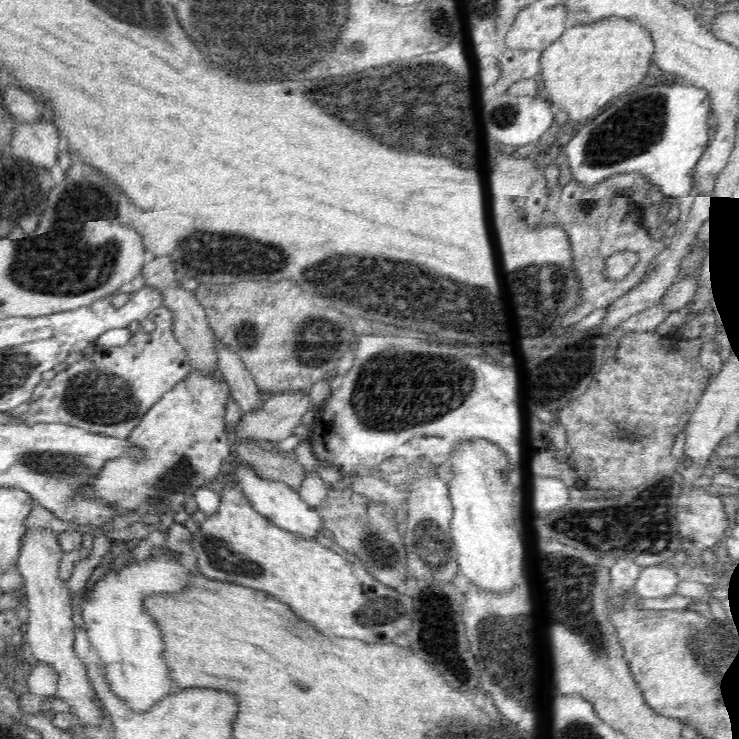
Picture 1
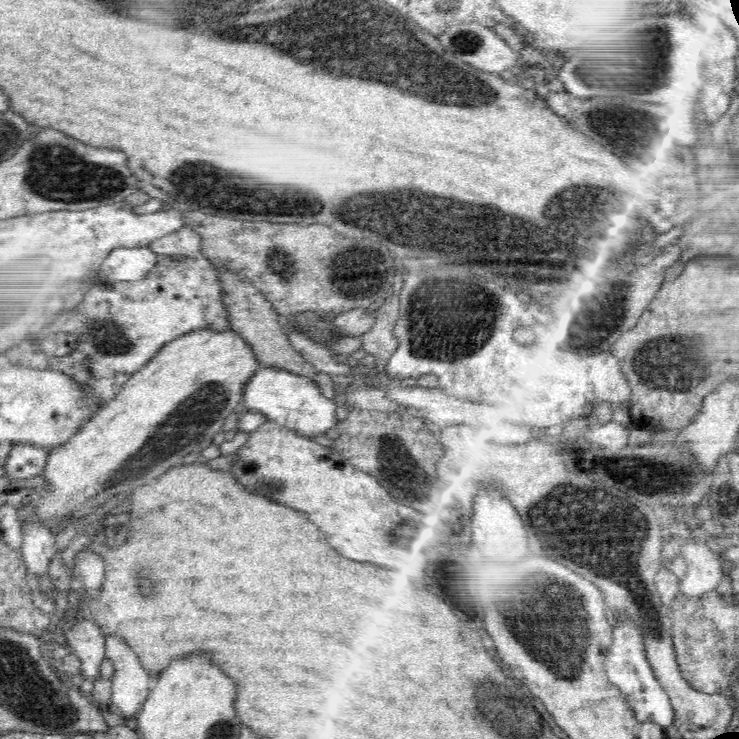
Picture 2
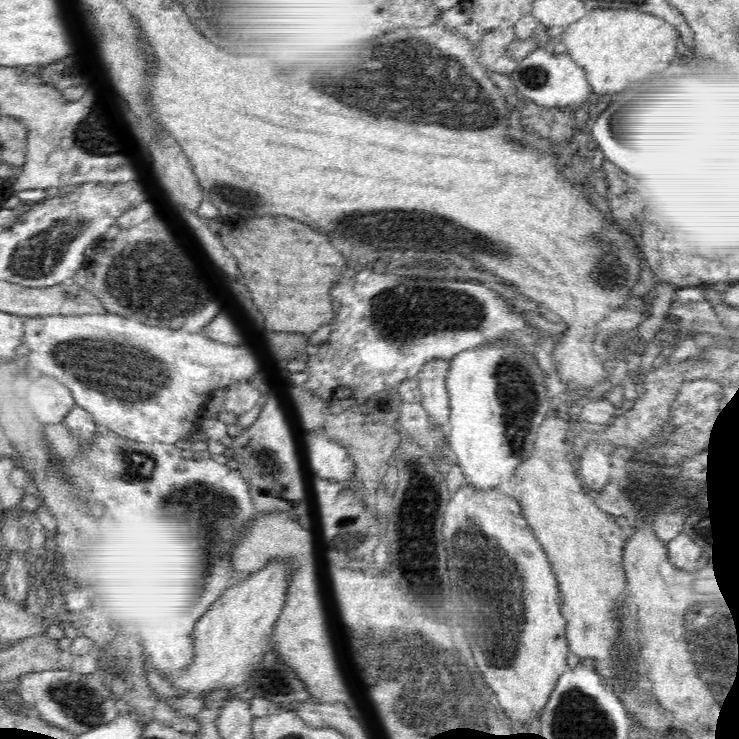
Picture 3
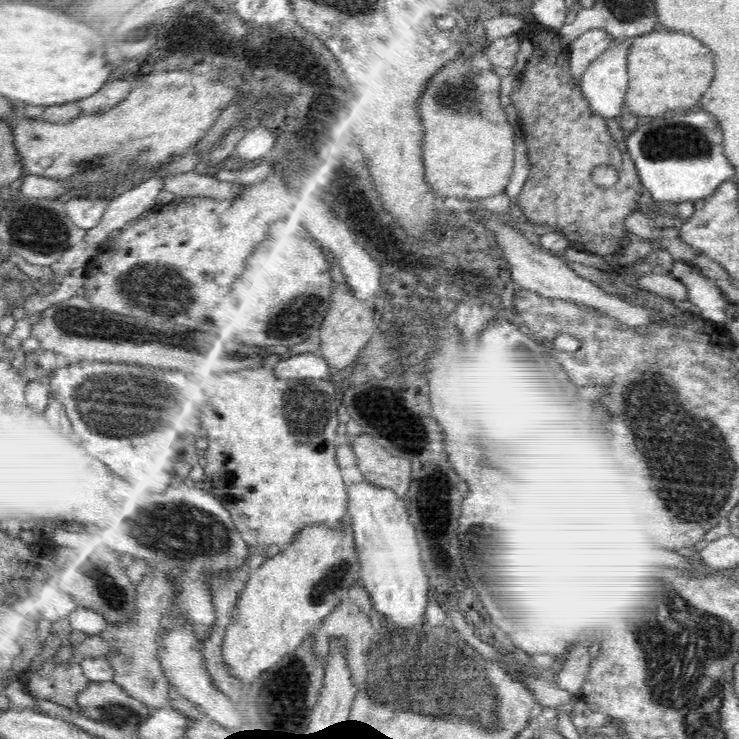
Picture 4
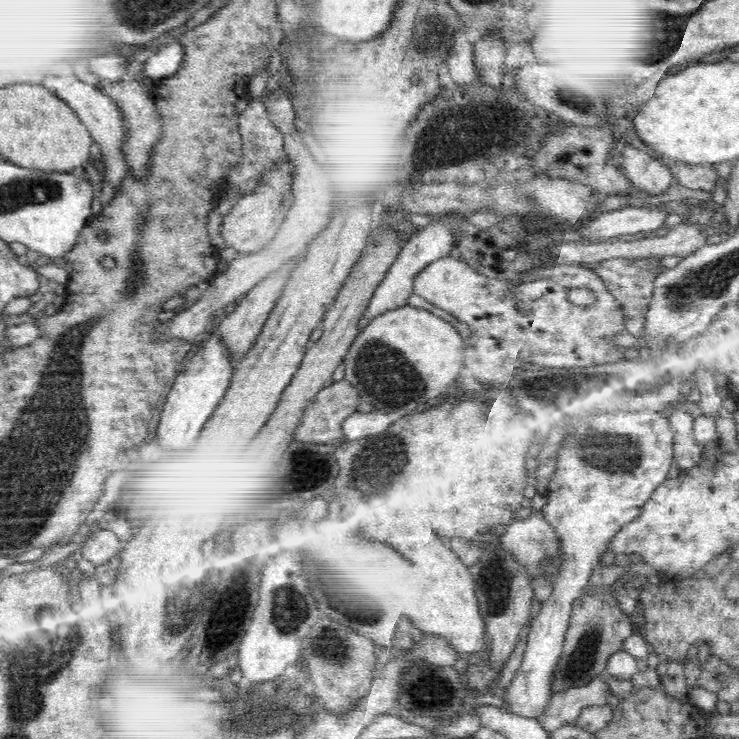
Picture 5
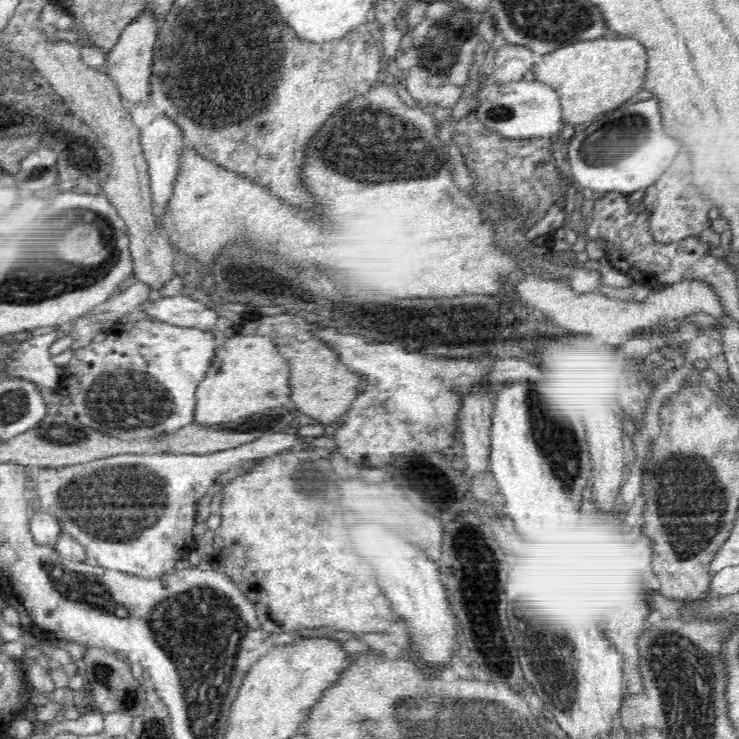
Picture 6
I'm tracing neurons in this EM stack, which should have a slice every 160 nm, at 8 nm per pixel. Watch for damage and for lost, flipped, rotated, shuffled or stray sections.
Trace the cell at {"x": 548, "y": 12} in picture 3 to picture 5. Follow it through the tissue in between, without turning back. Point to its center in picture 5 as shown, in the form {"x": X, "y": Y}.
{"x": 142, "y": 124}

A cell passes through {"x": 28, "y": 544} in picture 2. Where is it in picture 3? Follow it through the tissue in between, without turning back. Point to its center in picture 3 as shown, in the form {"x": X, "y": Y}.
{"x": 47, "y": 400}

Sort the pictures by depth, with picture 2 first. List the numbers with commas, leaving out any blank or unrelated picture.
2, 1, 3, 6, 4, 5

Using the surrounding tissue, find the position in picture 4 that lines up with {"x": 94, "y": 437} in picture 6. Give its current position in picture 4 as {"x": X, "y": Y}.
{"x": 103, "y": 332}

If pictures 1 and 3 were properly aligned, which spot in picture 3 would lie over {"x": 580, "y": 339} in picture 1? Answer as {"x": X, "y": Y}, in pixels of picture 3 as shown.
{"x": 672, "y": 314}

